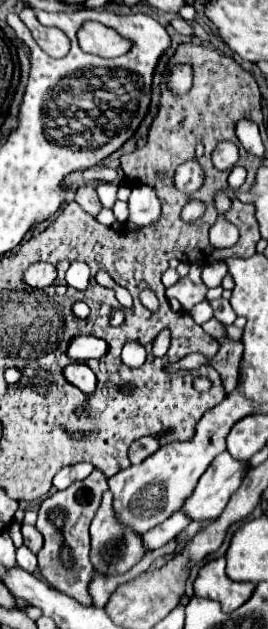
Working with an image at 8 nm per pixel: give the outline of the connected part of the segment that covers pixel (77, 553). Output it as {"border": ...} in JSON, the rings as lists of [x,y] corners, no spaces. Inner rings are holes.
{"border":[[[95,469],[85,481],[75,481],[65,491],[57,491],[47,497],[41,503],[37,517],[37,529],[45,539],[43,549],[37,553],[39,573],[49,585],[53,585],[53,589],[59,589],[61,593],[77,599],[83,605],[91,605],[87,587],[93,579],[93,565],[89,561],[89,525],[105,489],[107,477],[99,475],[99,471]]]}

